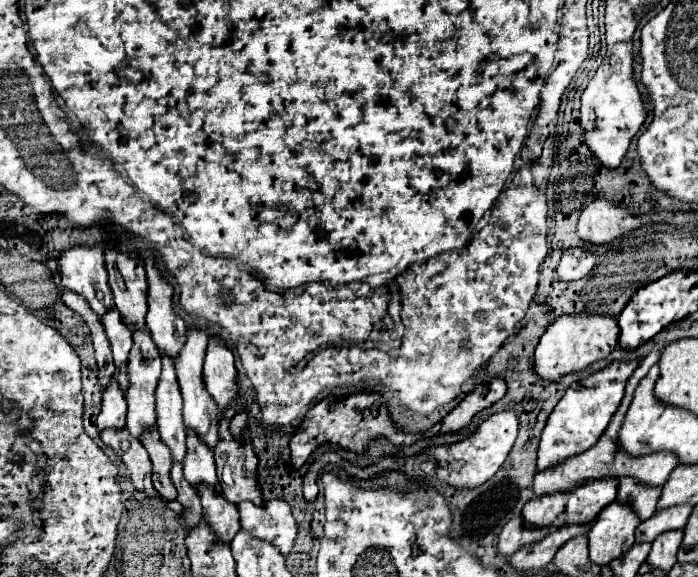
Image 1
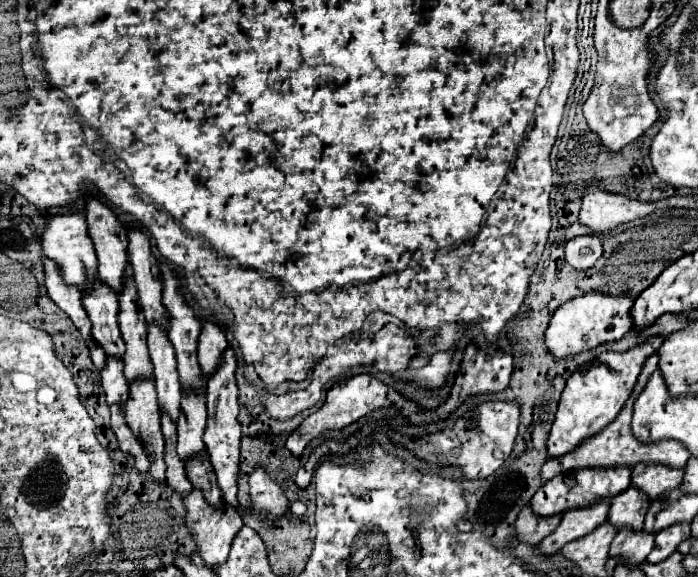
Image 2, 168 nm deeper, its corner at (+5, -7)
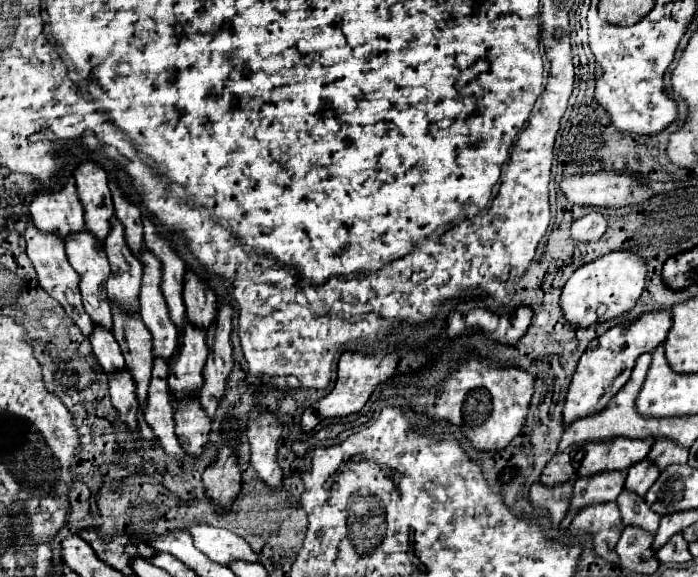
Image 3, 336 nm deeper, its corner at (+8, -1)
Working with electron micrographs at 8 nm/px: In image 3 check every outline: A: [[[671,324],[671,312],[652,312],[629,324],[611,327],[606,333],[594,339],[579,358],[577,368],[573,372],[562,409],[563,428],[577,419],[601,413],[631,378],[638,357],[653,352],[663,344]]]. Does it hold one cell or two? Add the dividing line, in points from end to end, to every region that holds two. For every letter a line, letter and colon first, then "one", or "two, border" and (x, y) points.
A: one

